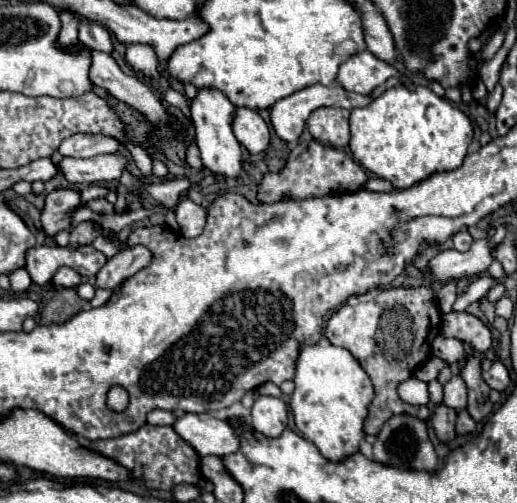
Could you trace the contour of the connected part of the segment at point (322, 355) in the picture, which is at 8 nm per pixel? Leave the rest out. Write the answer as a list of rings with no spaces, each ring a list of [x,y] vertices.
[[[325,336],[315,346],[303,346],[295,370],[295,390],[291,394],[291,410],[299,432],[313,442],[331,462],[343,462],[347,454],[357,454],[363,442],[363,426],[375,390],[367,372],[345,348],[333,346]]]

